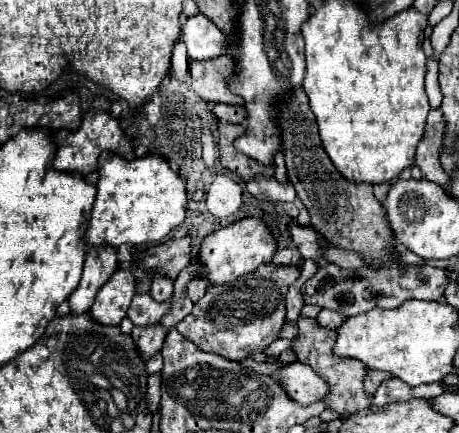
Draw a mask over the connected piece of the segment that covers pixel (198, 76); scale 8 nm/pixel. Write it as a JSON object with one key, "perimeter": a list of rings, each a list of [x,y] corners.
{"perimeter":[[[218,56],[212,60],[192,60],[190,62],[190,76],[192,76],[192,90],[208,100],[208,102],[224,102],[224,104],[234,104],[242,106],[244,100],[228,92],[226,78],[232,74],[232,64],[230,56]]]}

